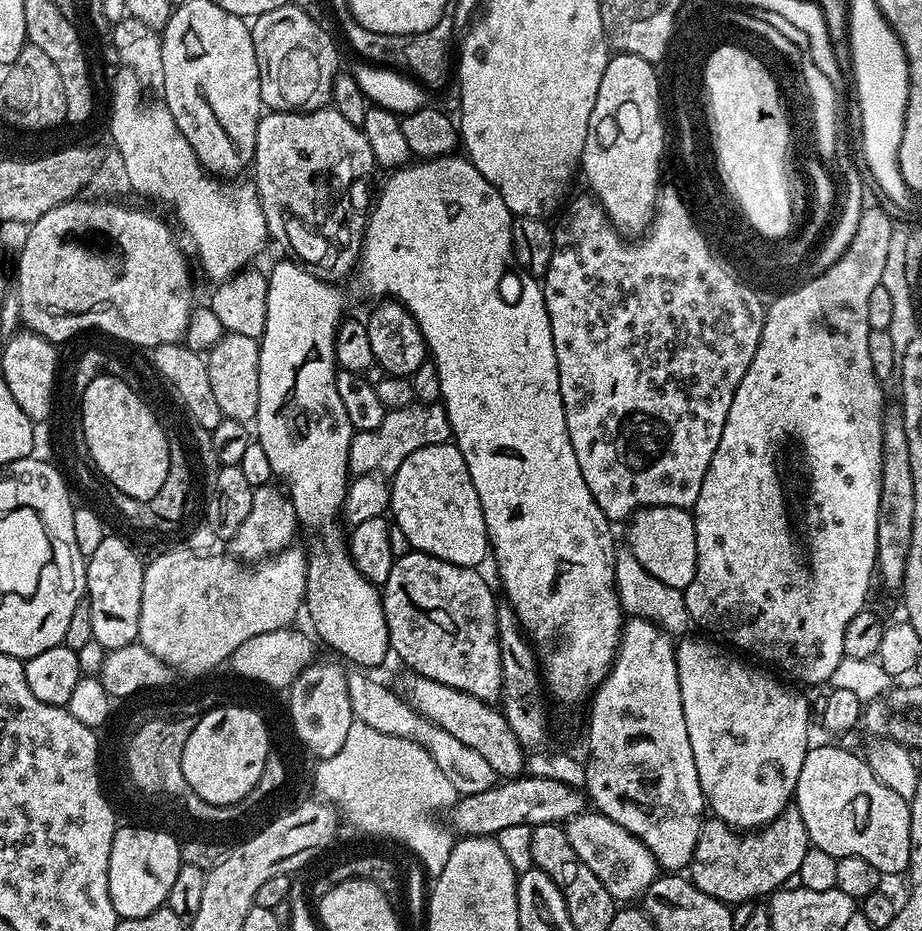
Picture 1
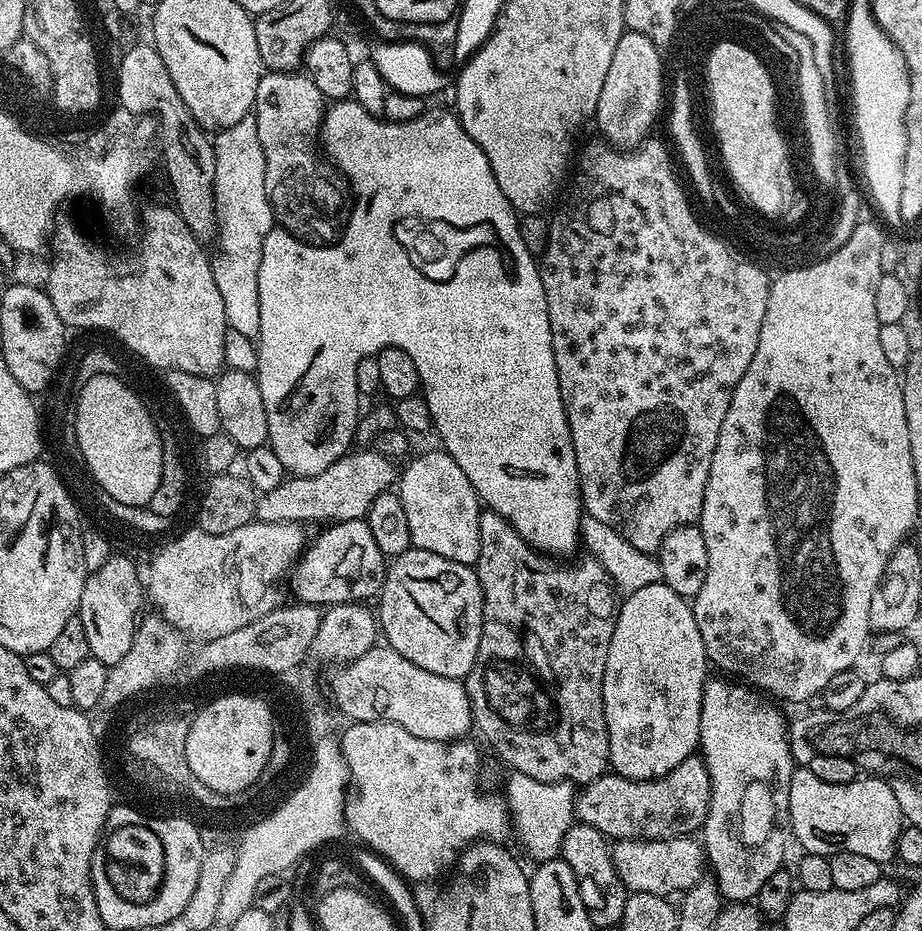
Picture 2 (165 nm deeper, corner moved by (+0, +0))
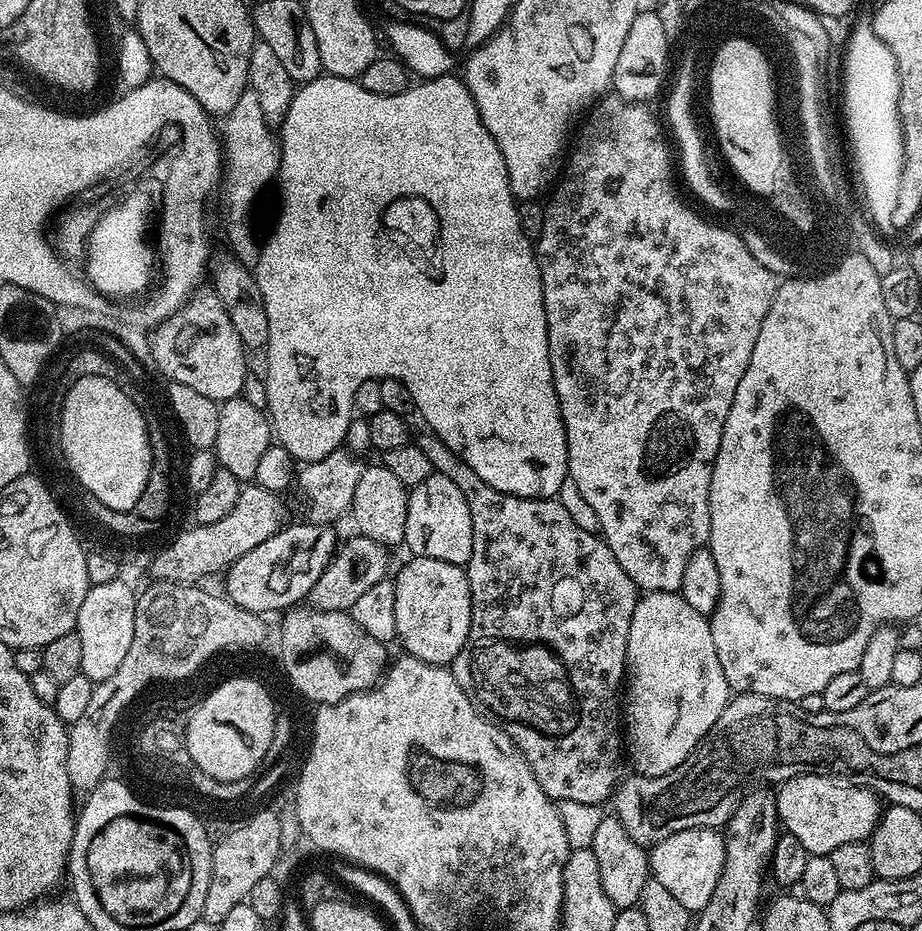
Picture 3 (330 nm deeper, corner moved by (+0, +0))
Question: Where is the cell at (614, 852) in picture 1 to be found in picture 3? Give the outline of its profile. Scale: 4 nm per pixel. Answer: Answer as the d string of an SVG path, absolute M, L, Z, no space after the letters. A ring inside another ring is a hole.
M717 829L682 830L651 845L650 876L662 882L662 886L666 886L666 890L670 890L670 894L674 894L688 912L699 914L706 902L710 902L710 894L714 894L714 886L718 886L718 878L722 878L725 858L724 836Z

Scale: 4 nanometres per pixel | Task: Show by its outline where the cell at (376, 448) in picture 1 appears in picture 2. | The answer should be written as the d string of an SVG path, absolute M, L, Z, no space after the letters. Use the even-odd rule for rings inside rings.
M352 450L340 456L322 474L307 477L289 477L275 487L274 490L263 493L256 504L255 517L261 523L292 523L310 524L310 522L339 522L341 520L359 520L365 517L374 498L387 491L396 480L395 465L375 450Z

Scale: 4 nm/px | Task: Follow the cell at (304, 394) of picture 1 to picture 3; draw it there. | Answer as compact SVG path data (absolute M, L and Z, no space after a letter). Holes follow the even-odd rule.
M327 74L319 75L314 81L301 83L295 89L291 106L288 108L288 113L284 116L282 125L278 130L280 209L276 212L276 221L272 224L272 233L269 234L268 240L266 236L263 241L260 259L254 265L254 275L258 286L262 290L262 298L266 302L266 318L270 318L270 334L266 345L266 353L268 352L268 374L266 373L265 379L266 394L268 395L266 415L278 443L286 450L290 450L290 454L298 462L312 464L315 460L326 458L326 454L330 454L335 448L339 448L345 443L348 423L354 416L355 395L362 382L366 382L367 379L379 381L397 380L406 386L406 390L410 390L410 398L414 398L418 416L421 416L432 427L429 429L438 439L446 442L446 446L450 450L454 450L454 454L458 454L458 458L462 458L462 462L466 462L466 466L470 466L470 470L474 470L474 474L478 474L478 478L482 478L482 482L486 482L486 486L494 486L494 490L502 490L506 494L514 494L522 498L546 500L557 495L563 480L568 476L568 447L566 446L566 430L562 422L558 394L552 381L552 367L550 366L550 354L548 353L548 327L546 326L546 310L544 309L544 295L542 294L542 282L540 281L540 267L536 264L533 241L528 239L527 234L524 233L522 226L518 222L518 201L512 194L506 162L502 158L502 150L498 150L498 142L494 142L490 130L486 130L478 106L474 102L467 84L464 83L463 79L456 77L455 80L454 77L455 75L449 74L432 79L421 79L416 82L418 84L413 83L402 94L394 94L393 96L370 94L370 90L366 90L355 79L347 80L341 76L329 76Z

